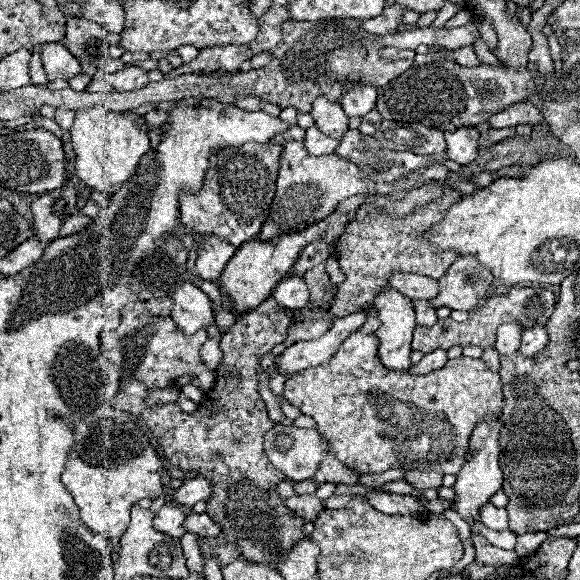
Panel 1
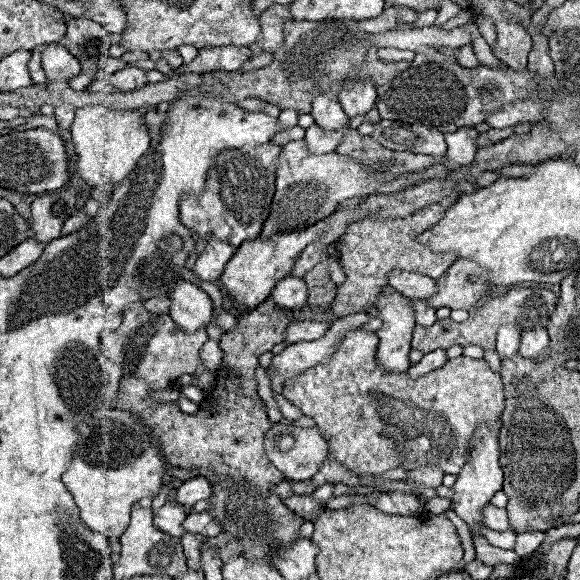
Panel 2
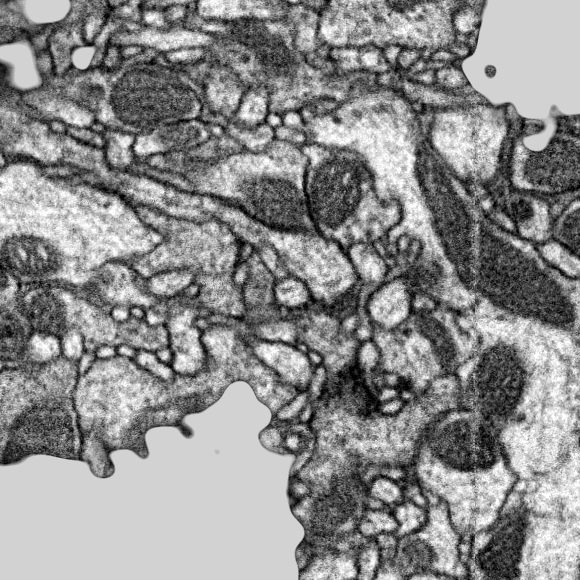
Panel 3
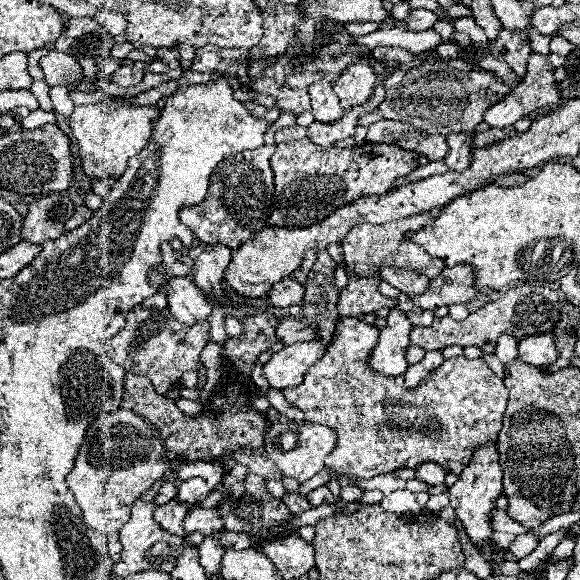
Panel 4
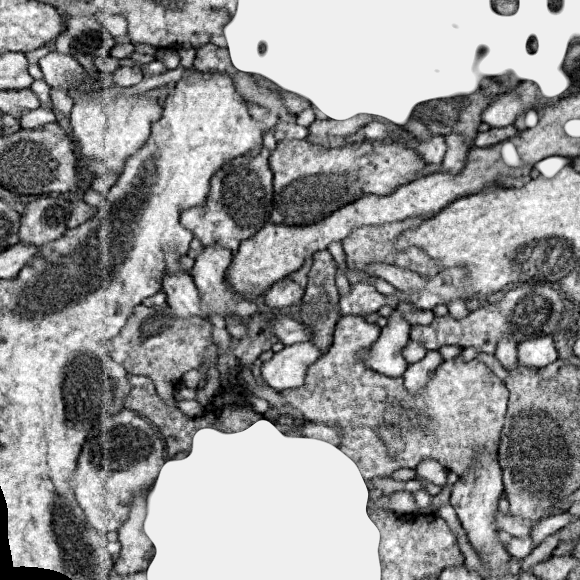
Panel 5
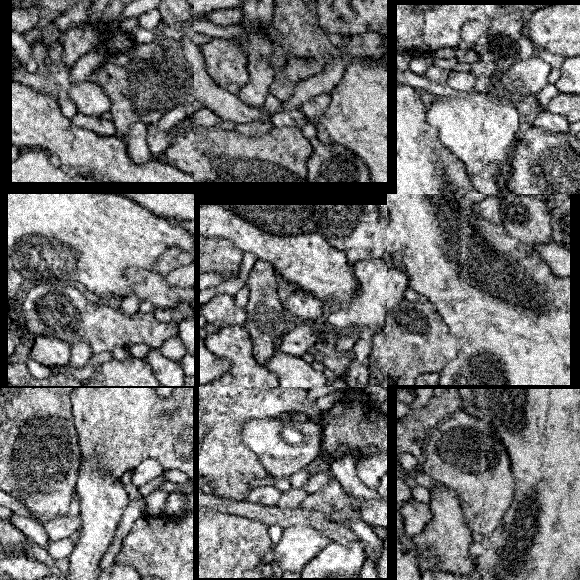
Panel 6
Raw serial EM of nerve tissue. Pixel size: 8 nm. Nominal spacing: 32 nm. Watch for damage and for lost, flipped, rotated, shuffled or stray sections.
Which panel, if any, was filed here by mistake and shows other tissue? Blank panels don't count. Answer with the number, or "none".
none

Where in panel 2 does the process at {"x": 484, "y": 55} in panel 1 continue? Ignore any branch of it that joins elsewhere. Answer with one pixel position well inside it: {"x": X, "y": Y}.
{"x": 484, "y": 53}

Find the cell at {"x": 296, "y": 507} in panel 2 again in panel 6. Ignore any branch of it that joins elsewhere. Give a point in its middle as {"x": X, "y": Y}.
{"x": 292, "y": 498}

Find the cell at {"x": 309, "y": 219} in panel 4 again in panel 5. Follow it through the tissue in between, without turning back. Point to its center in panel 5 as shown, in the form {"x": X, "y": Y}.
{"x": 311, "y": 182}

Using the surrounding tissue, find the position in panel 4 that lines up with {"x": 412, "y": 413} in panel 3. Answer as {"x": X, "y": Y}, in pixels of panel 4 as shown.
{"x": 167, "y": 413}

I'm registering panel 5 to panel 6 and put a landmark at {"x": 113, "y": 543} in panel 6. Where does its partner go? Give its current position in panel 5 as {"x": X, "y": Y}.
{"x": 465, "y": 542}

